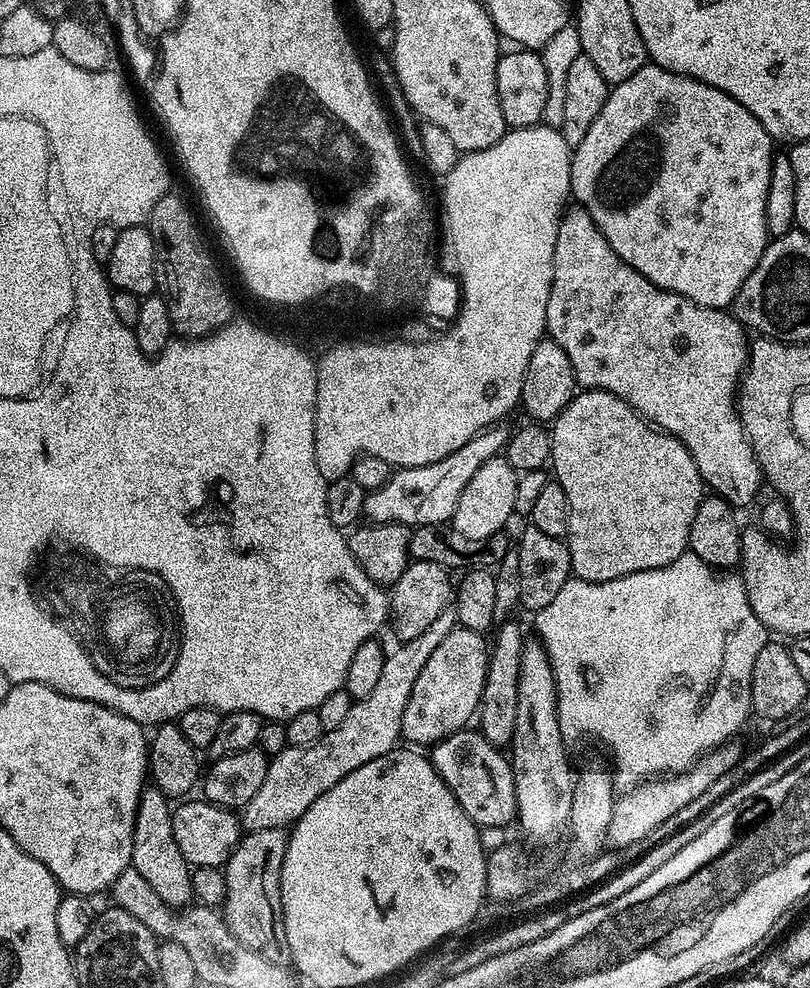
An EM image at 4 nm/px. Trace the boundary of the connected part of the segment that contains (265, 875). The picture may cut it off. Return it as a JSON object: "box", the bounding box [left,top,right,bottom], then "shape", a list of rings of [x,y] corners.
{"box":[222,828,292,966],"shape":[[[282,828],[254,830],[241,835],[236,849],[222,865],[225,896],[222,915],[230,934],[250,950],[262,954],[266,962],[285,966],[292,964],[288,953],[284,915],[280,909],[280,875],[288,845],[288,832]]]}

